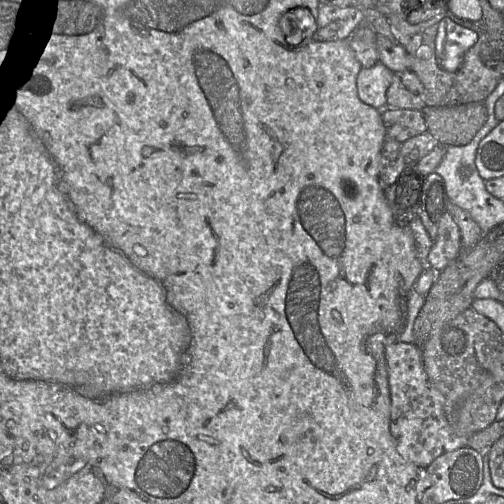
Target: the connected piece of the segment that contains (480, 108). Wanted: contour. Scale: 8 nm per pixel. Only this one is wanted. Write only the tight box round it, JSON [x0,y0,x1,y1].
[420,101,488,146]

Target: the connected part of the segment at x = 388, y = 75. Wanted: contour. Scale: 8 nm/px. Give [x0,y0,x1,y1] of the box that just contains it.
[357,62,393,110]

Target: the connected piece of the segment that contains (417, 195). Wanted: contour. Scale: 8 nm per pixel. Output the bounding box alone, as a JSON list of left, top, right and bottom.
[385,165,424,227]

